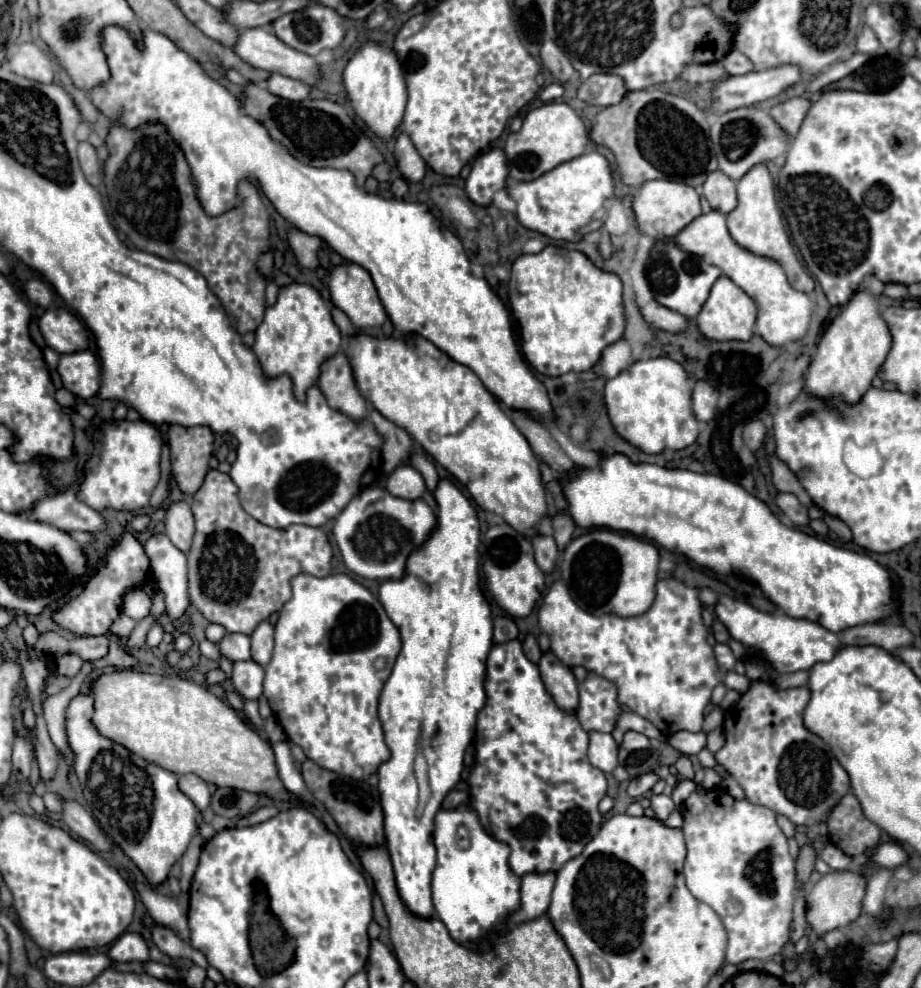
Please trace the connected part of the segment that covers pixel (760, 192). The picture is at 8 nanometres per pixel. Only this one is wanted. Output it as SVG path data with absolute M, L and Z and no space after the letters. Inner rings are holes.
M756 164L744 178L738 180L738 206L732 210L728 216L728 230L732 240L746 248L748 252L764 258L772 258L774 262L780 262L780 266L786 272L786 278L794 290L800 290L804 294L812 294L816 280L806 272L802 266L800 258L796 256L796 250L792 246L790 236L786 234L784 222L782 222L782 212L776 206L776 196L774 196L774 182L772 176L766 168L766 164Z

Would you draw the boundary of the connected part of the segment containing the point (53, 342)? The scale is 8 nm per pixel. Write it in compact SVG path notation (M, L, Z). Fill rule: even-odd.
M48 308L38 320L48 348L58 354L72 354L88 348L88 334L82 322L66 308Z

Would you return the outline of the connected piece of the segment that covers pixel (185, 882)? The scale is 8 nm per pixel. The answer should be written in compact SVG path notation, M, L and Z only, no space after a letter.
M194 836L188 850L184 852L180 864L182 864L182 876L180 876L180 886L182 886L182 892L188 892L190 890L190 884L192 884L192 874L196 872L196 866L198 866L198 858L200 858L200 850L204 846L204 838L202 836Z

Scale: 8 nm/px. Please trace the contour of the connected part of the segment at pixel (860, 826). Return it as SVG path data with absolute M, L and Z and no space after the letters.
M848 792L828 816L828 838L846 854L864 854L880 840L880 828L870 822L852 792Z

